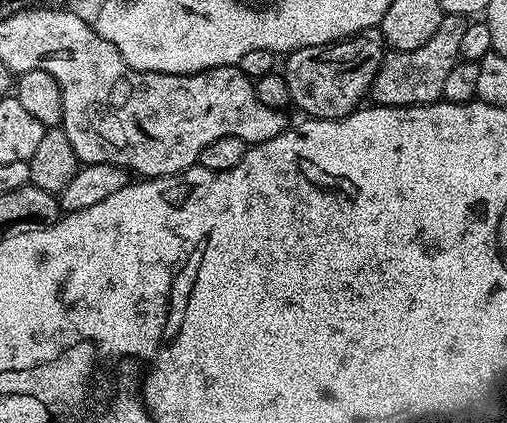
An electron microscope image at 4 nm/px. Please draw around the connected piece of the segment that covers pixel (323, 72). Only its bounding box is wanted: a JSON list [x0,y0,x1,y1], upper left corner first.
[281,28,384,120]

